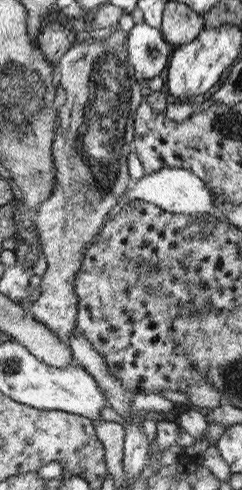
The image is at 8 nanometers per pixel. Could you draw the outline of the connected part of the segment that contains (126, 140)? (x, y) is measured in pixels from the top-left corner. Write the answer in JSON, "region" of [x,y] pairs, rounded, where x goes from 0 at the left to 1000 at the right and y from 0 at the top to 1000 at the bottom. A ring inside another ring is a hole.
{"region":[[[479,61],[446,78],[376,88],[302,88],[227,133],[236,163],[264,182],[264,212],[248,218],[240,237],[248,251],[240,267],[211,288],[211,324],[231,357],[227,396],[165,416],[140,439],[174,520],[190,535],[178,563],[165,563],[165,598],[136,614],[120,633],[128,645],[186,663],[248,696],[281,696],[310,676],[318,614],[302,592],[302,569],[364,496],[393,486],[413,455],[434,447],[455,422],[479,414],[479,402],[525,390],[537,361],[525,353],[525,316],[550,306],[550,239],[554,222],[595,202],[579,171],[562,165],[554,139],[525,118],[521,86],[529,63]]]}

